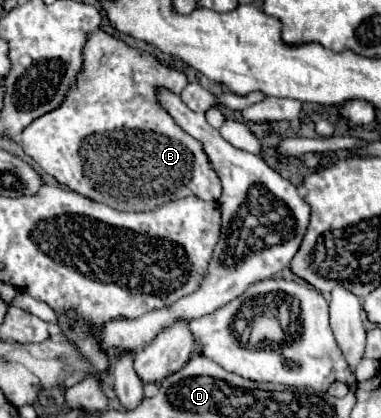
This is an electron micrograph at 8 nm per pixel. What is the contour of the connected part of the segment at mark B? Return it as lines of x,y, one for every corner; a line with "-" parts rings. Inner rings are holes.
104,31
88,37
84,59
84,71
78,83
68,91
66,101
38,121
32,121
22,131
20,145
26,155
30,155
48,175
56,177
60,185
66,185
92,201
102,201
118,211
156,209
166,201
186,195
196,195
204,201
218,199
222,185
214,169
210,169
202,145
198,145
188,133
182,133
182,129
170,121
170,115
162,105
154,101
154,85
166,85
166,89
180,93
188,83
186,75

